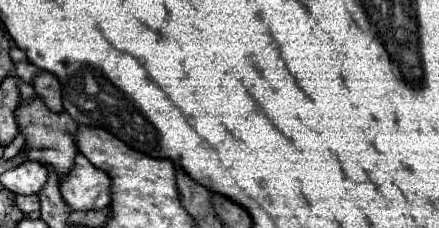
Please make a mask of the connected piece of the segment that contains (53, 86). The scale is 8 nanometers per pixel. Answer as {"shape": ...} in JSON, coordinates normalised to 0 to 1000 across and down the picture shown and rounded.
{"shape":[[[91,316],[77,351],[73,377],[87,412],[87,430],[100,439],[100,456],[118,482],[118,491],[137,491],[141,474],[141,412],[137,412],[137,360],[123,325],[114,316]]]}

